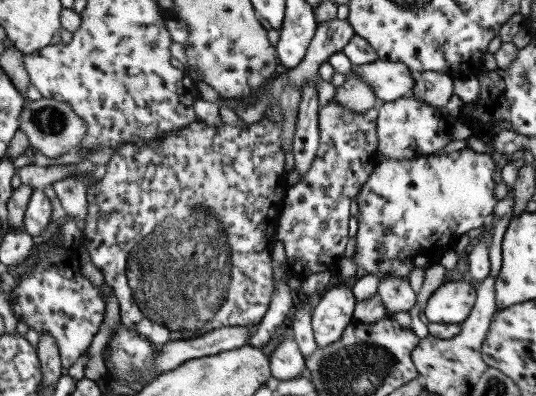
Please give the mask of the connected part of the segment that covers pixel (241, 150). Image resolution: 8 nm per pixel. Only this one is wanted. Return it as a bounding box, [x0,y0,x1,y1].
[82,119,289,346]

